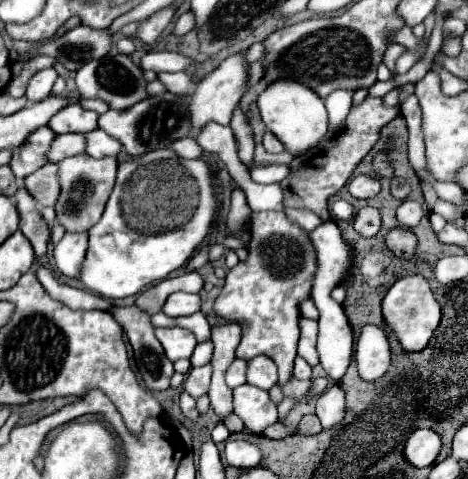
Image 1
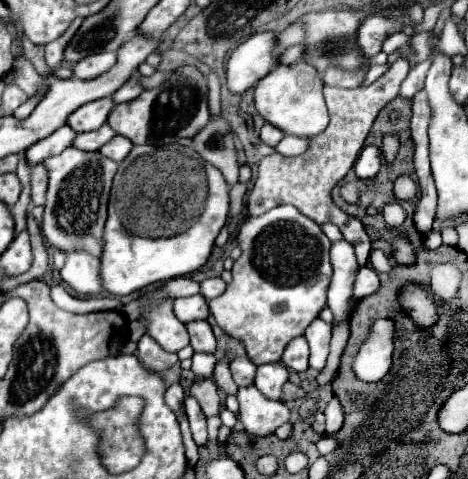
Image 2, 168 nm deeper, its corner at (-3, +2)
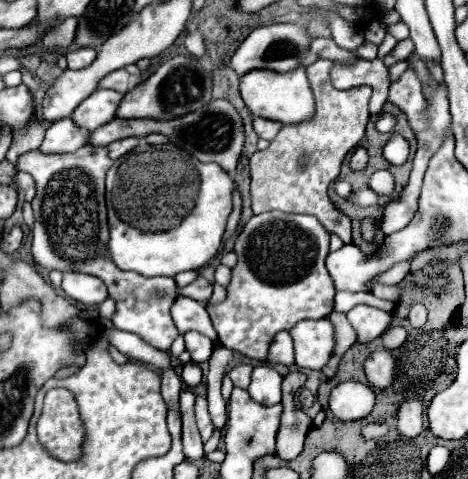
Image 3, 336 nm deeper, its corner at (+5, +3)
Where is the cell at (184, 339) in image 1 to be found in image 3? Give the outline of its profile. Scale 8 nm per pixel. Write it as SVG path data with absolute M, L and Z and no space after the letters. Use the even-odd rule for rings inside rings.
M86 145L74 153L40 153L36 149L20 155L16 167L34 177L38 191L32 199L32 261L44 271L76 271L102 279L116 303L112 315L114 327L140 335L140 339L154 349L168 351L172 341L180 335L170 317L170 307L180 295L176 281L172 277L144 277L140 273L122 271L108 257L110 231L104 201L104 177L112 167L108 149L94 145Z

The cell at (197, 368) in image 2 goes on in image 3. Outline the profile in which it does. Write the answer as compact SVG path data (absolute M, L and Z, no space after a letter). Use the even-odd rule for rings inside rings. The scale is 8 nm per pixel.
M186 363L184 369L182 369L182 381L188 385L188 387L196 387L200 381L202 381L202 371L196 363Z

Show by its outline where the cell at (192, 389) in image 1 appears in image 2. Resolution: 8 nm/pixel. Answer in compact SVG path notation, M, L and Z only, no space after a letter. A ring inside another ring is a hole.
M198 378L190 388L190 396L194 396L200 402L202 412L206 416L218 414L220 398L218 398L218 388L216 388L212 378Z

